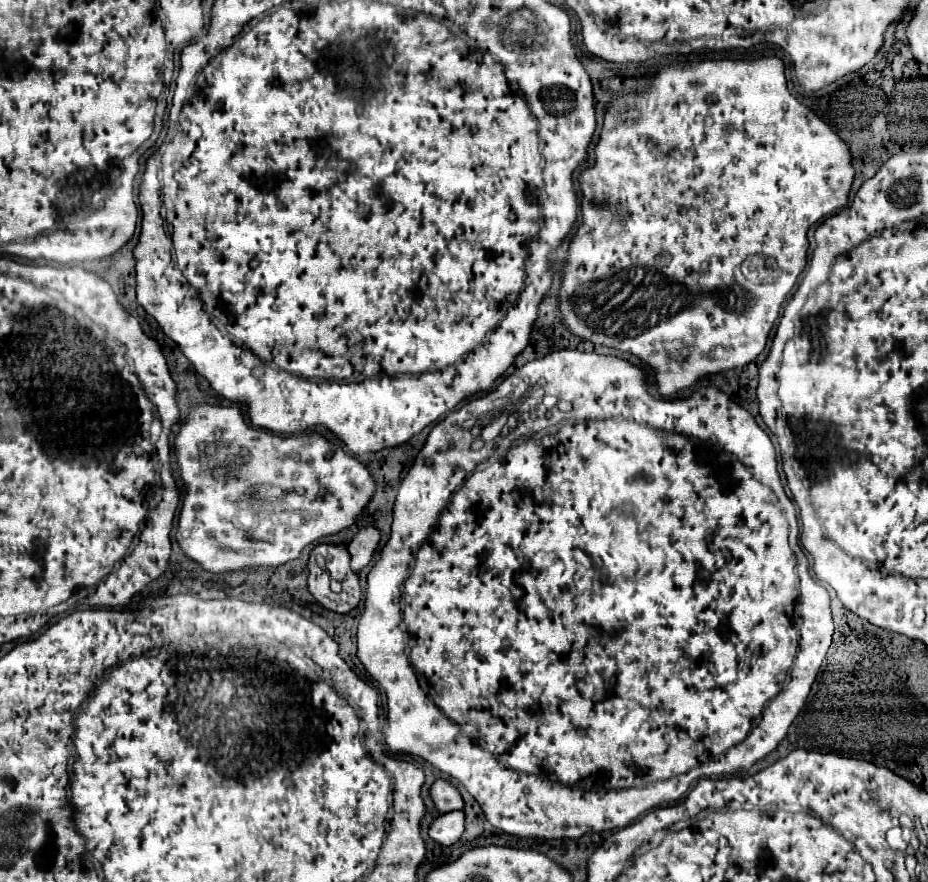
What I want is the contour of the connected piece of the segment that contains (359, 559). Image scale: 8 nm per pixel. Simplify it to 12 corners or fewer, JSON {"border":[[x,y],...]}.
{"border":[[363,528],[349,542],[351,568],[359,572],[375,554],[377,528]]}

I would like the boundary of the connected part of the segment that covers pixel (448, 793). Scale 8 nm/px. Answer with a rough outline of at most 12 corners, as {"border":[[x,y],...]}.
{"border":[[435,780],[431,798],[441,814],[463,810],[459,790],[447,780]]}

